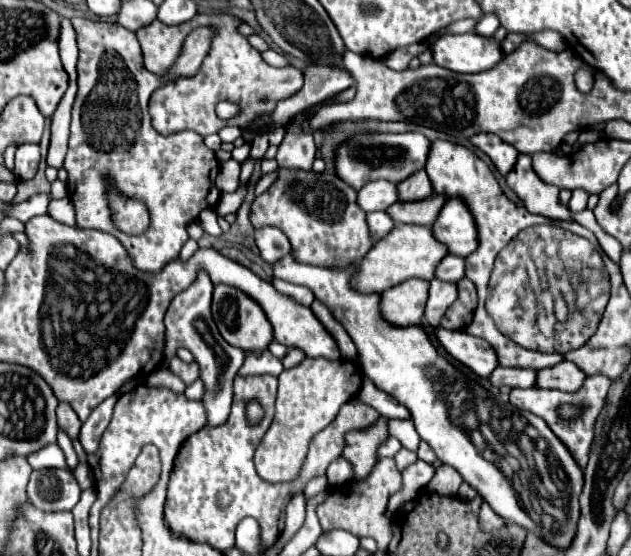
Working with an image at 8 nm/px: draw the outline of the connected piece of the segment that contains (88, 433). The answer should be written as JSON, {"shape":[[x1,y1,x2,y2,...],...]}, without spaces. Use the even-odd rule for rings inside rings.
{"shape":[[117,393,107,397,97,409,93,409,93,413,83,423,79,433,79,441,87,454,93,454,98,450,100,438,111,421,111,413,113,413,117,397,119,397]]}

